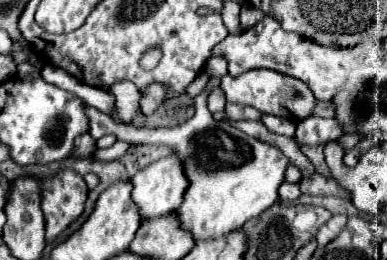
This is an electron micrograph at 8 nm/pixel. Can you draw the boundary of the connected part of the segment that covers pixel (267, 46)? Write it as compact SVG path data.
M265 16L263 22L257 22L253 28L245 30L243 34L227 36L223 42L219 42L211 50L211 56L221 56L221 54L229 60L231 76L239 76L255 68L277 70L277 72L291 74L307 82L319 100L329 100L335 94L335 88L339 88L345 82L345 74L349 68L353 68L353 62L355 62L353 50L337 50L337 48L319 46L311 40L305 40L303 36L285 32L279 26L279 22L275 22L275 18L271 16Z

